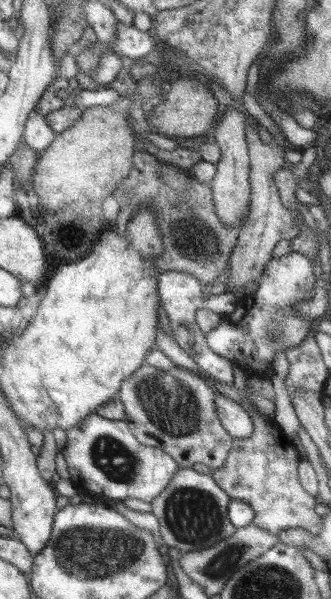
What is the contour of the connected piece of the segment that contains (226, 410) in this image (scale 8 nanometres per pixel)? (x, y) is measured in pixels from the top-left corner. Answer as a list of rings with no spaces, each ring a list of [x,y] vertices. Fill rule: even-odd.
[[[221,393],[216,394],[214,401],[217,403],[218,417],[222,420],[227,433],[235,439],[251,438],[254,434],[254,420],[249,412],[234,399],[227,398]]]

